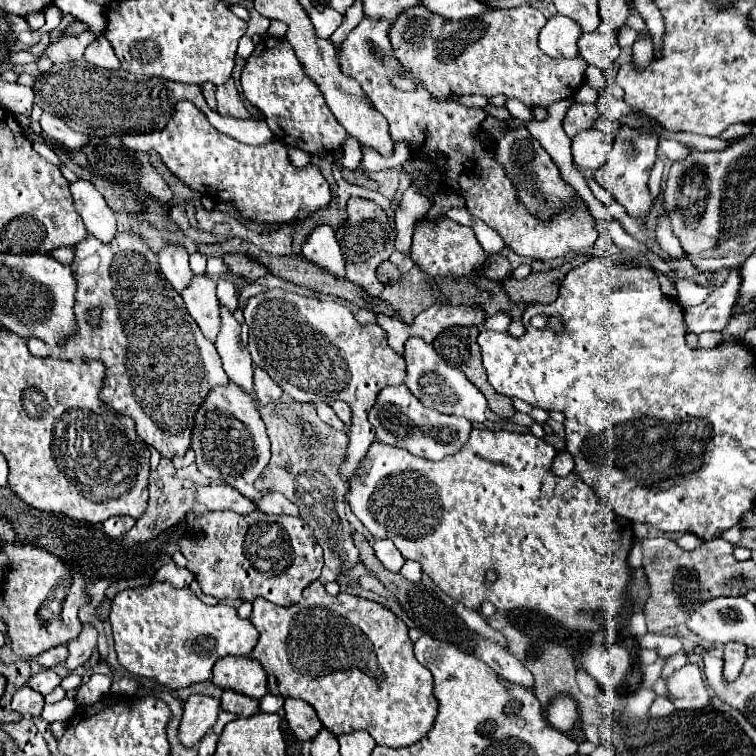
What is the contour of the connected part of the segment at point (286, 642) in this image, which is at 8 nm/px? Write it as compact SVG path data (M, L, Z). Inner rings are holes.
M315 580L297 604L277 606L265 598L253 600L253 626L259 630L259 642L251 656L259 660L271 682L271 692L283 698L299 698L309 702L321 724L335 736L367 730L377 744L389 748L405 748L429 734L437 718L437 698L433 694L433 676L413 656L413 642L407 636L405 622L389 608L351 594L331 596L325 586Z

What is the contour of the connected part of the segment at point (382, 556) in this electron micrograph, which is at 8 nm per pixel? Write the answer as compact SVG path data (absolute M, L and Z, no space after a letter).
M373 540L373 550L375 556L381 560L381 564L391 570L391 572L399 572L405 564L405 558L401 556L401 552L393 546L391 540Z

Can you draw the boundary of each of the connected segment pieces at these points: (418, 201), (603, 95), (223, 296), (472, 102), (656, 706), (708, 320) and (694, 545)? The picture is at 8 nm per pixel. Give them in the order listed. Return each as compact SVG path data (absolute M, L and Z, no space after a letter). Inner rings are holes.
M413 184L403 192L401 206L403 208L395 216L395 222L397 222L395 250L405 254L405 256L409 256L411 236L413 236L413 222L419 220L419 216L425 216L433 208L433 198L425 196L423 190Z
M609 88L599 90L599 102L596 102L596 106L599 114L610 121L617 121L623 114L633 110L623 100L617 100Z
M217 280L217 298L231 312L235 312L237 298L235 298L235 286L233 286L233 282L229 282L229 280Z
M453 96L453 102L463 104L463 106L471 106L471 108L485 108L487 106L485 96Z
M657 696L655 702L651 704L651 716L653 718L661 718L661 716L665 718L665 716L669 716L673 712L675 712L675 706L665 696Z
M731 268L727 280L719 286L719 290L711 290L707 300L699 306L685 308L685 320L689 332L721 332L731 318L731 308L737 302L741 286L741 268Z
M683 534L681 538L677 538L677 544L679 544L683 550L697 550L697 548L703 544L703 540L697 538L697 536L693 536L693 534Z

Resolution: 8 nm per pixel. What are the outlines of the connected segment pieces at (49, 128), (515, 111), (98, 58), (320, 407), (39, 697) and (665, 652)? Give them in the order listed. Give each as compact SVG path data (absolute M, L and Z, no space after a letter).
M43 114L41 116L41 128L43 128L43 134L61 142L65 148L81 148L85 142L87 142L87 136L85 134L79 134L79 132L73 132L69 126L65 126L57 116L53 114Z
M507 100L507 102L505 102L505 108L507 108L507 110L509 110L509 114L511 114L513 118L517 118L517 120L523 120L523 122L527 122L527 120L533 120L533 116L531 116L531 110L529 110L527 106L519 104L517 100Z
M99 34L97 40L87 46L85 60L89 64L93 64L93 66L107 68L107 70L119 70L119 66L121 66L121 62L117 60L117 56L115 56L109 40L103 34Z
M319 402L319 404L315 404L315 408L317 408L317 414L319 414L319 418L321 418L323 422L331 424L331 426L333 426L333 428L337 428L337 430L345 430L345 424L337 418L335 410L333 410L329 404Z
M27 684L21 686L11 702L11 708L19 714L31 714L31 716L41 716L43 712L43 694L37 694L33 688L29 688Z
M647 634L641 640L641 646L655 650L659 658L667 658L667 656L681 650L681 640L671 634Z

